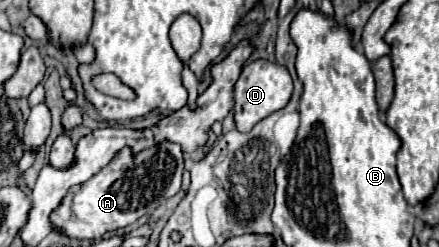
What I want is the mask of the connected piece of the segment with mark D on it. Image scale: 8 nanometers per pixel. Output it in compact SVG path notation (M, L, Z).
M256 59L252 63L248 63L240 77L238 83L234 85L234 123L236 129L246 133L250 131L258 121L262 121L264 117L268 117L270 113L286 107L286 103L290 101L292 95L292 79L290 73L286 71L286 67L278 65L278 63L270 63L266 59Z

